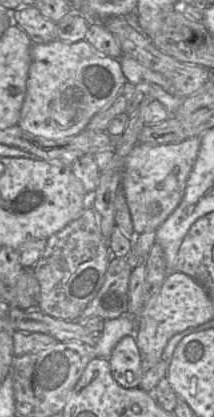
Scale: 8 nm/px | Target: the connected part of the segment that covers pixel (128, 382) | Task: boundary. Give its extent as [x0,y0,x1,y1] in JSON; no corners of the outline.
[110,335,141,389]

